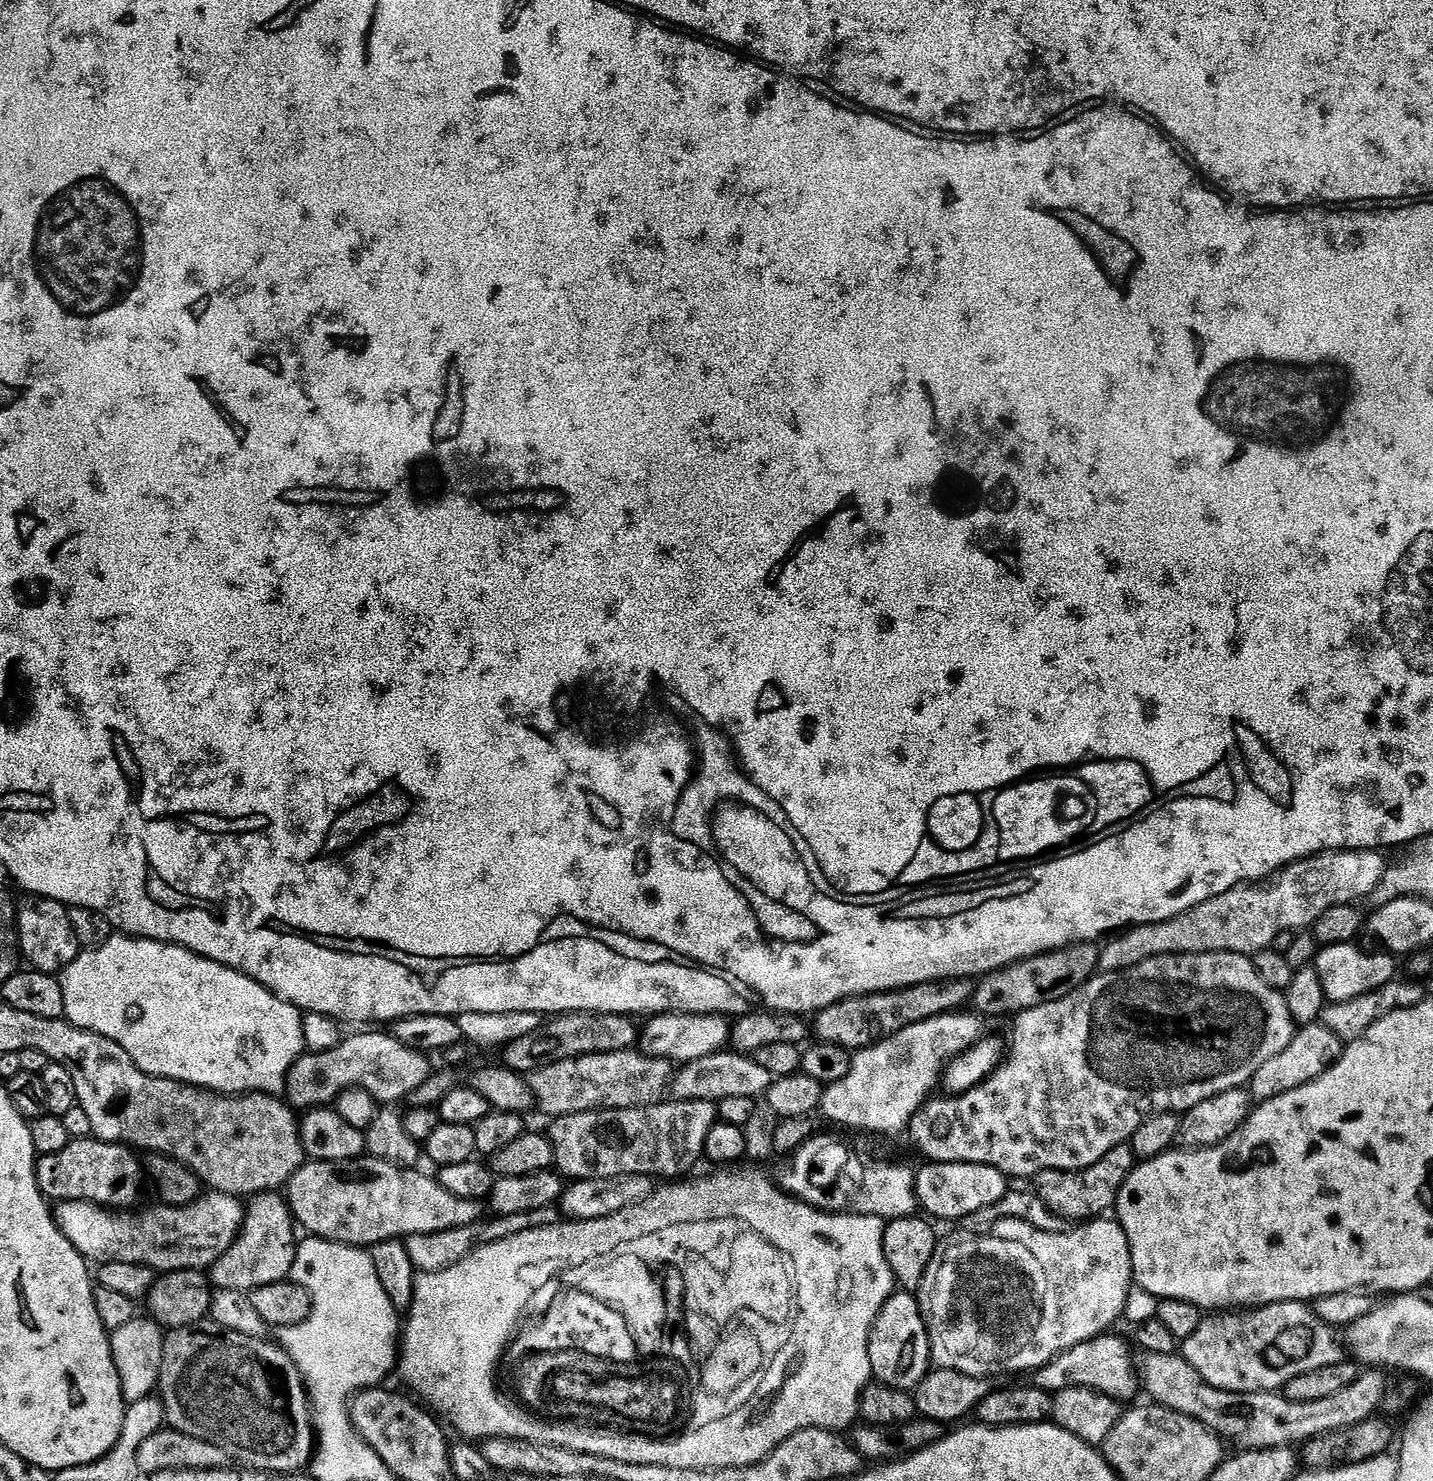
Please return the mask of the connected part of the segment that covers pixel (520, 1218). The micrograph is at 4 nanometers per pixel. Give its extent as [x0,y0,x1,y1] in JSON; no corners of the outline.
[403,1206,562,1273]

